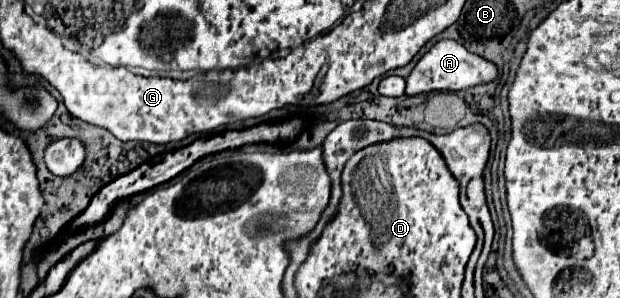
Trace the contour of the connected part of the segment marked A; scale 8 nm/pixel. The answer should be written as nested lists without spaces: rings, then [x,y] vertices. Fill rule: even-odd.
[[[437,41],[415,65],[411,75],[407,77],[407,95],[419,95],[429,91],[463,91],[475,85],[491,83],[499,75],[497,65],[481,55],[467,51],[457,41]]]

